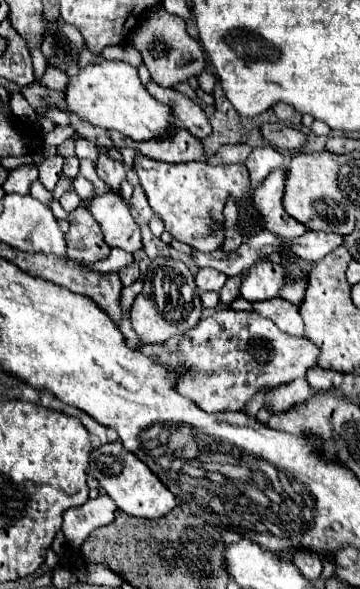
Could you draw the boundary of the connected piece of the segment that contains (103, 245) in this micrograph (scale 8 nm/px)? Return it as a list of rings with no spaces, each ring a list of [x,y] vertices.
[[[93,176],[93,194],[85,200],[81,200],[81,206],[77,206],[69,214],[69,232],[65,234],[67,242],[67,256],[71,260],[79,260],[83,264],[93,264],[97,260],[105,260],[111,252],[107,242],[103,240],[103,232],[97,224],[97,220],[87,210],[87,202],[95,196],[105,194],[109,188],[103,184],[99,176]]]

